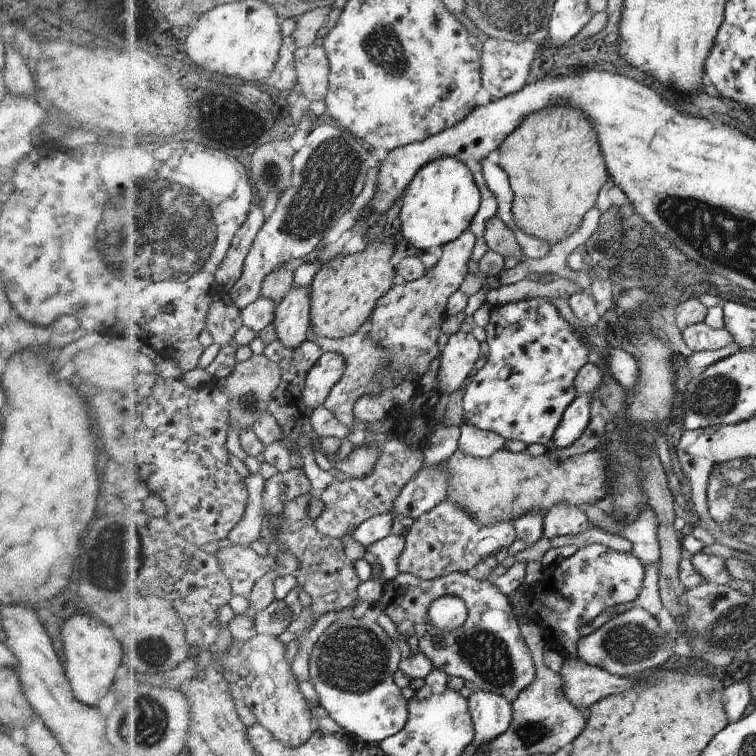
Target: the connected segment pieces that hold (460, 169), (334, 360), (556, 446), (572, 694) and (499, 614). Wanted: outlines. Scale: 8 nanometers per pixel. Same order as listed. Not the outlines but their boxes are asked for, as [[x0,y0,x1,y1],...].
[[399,156,478,252],[303,351,348,409],[551,394,597,451],[558,660,648,708],[380,572,534,705]]

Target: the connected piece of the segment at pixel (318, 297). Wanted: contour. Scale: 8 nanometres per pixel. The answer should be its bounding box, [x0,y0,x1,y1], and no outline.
[312,241,395,338]

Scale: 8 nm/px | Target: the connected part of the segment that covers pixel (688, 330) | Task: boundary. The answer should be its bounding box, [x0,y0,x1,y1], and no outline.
[681,321,734,352]

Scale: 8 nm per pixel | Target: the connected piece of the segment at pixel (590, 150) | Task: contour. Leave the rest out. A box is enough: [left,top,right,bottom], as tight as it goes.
[497,104,608,245]

